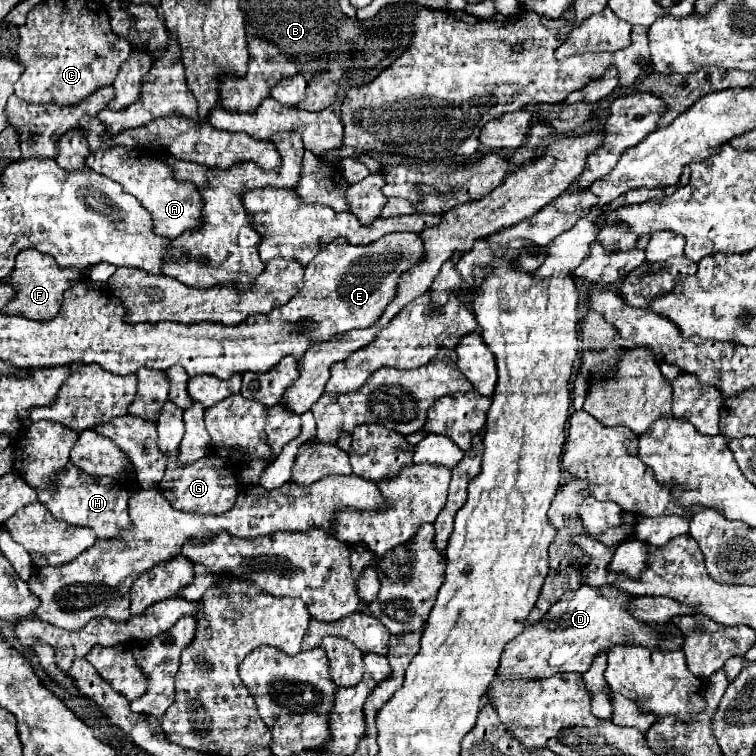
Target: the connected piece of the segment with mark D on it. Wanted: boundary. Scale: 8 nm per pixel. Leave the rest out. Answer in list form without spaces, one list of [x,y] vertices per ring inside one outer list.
[[[582,584],[578,590],[566,592],[538,624],[526,626],[518,640],[506,644],[498,668],[498,680],[544,680],[560,672],[584,674],[590,670],[592,660],[600,650],[622,642],[660,650],[682,648],[682,634],[678,628],[670,626],[676,634],[674,640],[658,644],[658,636],[626,612],[626,600],[630,600],[630,596],[626,596],[626,592],[618,592],[616,588],[586,588],[586,584]]]

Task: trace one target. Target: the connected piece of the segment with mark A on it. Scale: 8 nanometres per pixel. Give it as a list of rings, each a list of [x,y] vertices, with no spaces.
[[[128,148],[96,150],[88,154],[86,166],[98,174],[114,178],[124,188],[124,192],[136,196],[152,216],[154,234],[164,238],[176,238],[184,230],[198,228],[196,224],[200,222],[200,210],[202,210],[198,190],[190,182],[174,180],[174,176],[170,176],[170,168],[166,168],[166,164],[162,164],[158,158],[152,158],[146,150],[128,150]]]

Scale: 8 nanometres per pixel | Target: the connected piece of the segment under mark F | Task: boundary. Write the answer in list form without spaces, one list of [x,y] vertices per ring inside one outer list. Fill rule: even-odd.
[[[26,250],[16,256],[16,266],[10,276],[6,276],[2,282],[10,284],[14,288],[14,298],[2,308],[2,314],[14,314],[22,312],[24,316],[30,316],[30,320],[52,320],[58,314],[58,308],[62,304],[62,294],[78,284],[82,280],[82,270],[74,272],[70,268],[54,268],[54,260],[50,256],[38,252],[38,250]]]

